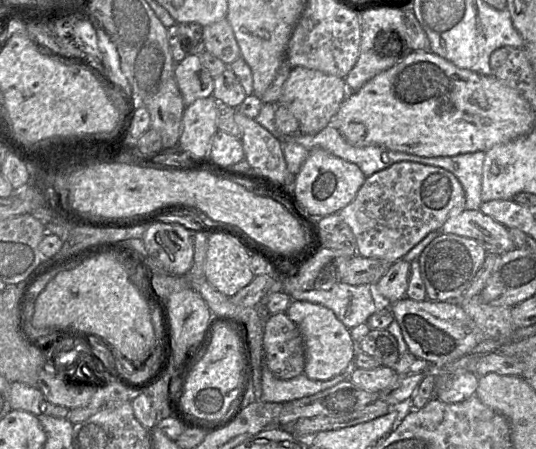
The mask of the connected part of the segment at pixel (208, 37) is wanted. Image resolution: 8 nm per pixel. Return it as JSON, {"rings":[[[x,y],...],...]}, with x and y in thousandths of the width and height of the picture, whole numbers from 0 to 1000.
{"rings":[[[422,40],[379,60],[382,111],[422,145],[450,127],[435,65]]]}

